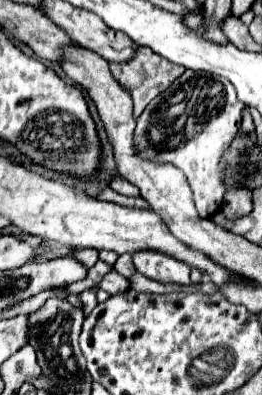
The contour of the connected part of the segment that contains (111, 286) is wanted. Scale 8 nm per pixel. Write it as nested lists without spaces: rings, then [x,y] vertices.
[[[116,271],[106,273],[106,277],[100,281],[100,289],[104,289],[108,295],[118,295],[130,289],[130,281],[122,275],[118,275]]]

